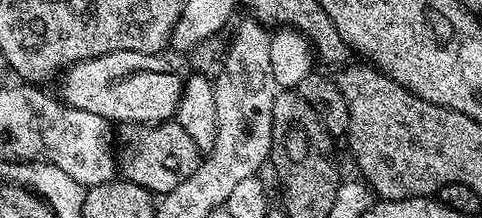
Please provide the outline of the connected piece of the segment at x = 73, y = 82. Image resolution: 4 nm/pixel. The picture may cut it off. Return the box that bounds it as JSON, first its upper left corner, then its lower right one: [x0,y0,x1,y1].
[60,51,185,125]

